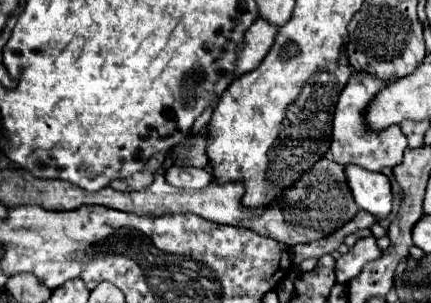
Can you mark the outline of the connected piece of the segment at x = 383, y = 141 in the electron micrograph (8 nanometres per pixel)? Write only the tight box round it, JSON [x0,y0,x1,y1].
[330,71,408,171]

